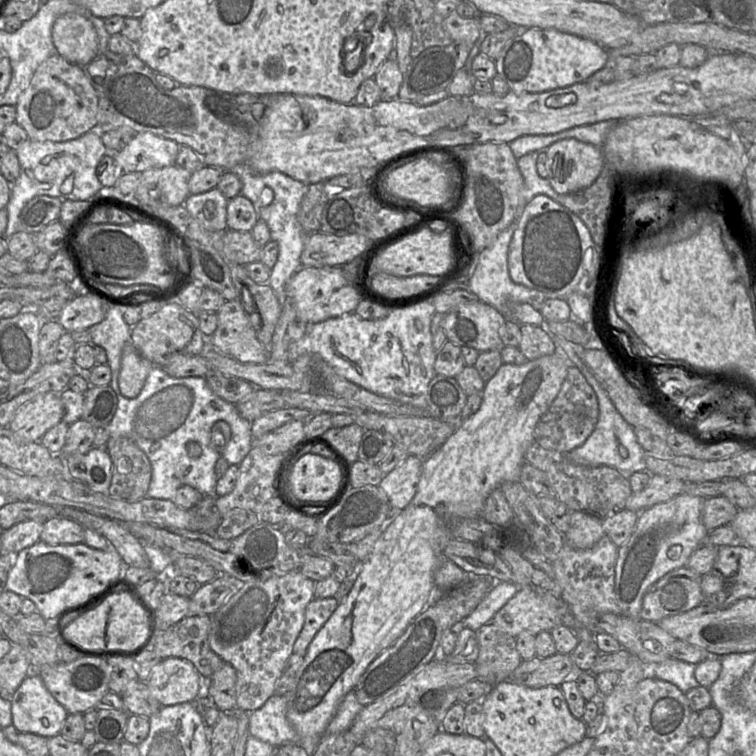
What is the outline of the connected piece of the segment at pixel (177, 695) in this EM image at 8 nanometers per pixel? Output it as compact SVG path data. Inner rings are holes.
M168 657L152 668L146 683L152 696L165 707L194 702L199 697L202 676L190 661Z

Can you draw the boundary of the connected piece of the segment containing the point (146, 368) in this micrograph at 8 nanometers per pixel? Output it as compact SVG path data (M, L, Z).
M130 342L121 355L118 386L121 394L129 399L136 398L142 391L145 381L154 364L145 358Z

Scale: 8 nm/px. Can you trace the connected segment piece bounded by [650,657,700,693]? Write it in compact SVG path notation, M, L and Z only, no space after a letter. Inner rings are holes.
M670 657L650 669L654 677L670 682L686 693L700 685L694 676L696 666L695 664Z

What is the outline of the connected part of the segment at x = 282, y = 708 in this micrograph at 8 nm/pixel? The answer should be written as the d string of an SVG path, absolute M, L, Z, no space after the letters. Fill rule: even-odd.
M272 695L261 708L250 713L250 735L275 748L299 743L297 732L286 713L287 696Z

